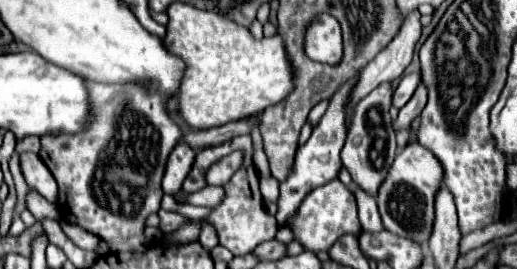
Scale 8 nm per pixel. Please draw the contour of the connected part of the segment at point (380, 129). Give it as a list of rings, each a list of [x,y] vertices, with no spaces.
[[[380,84],[378,88],[374,88],[368,96],[364,96],[356,106],[354,106],[354,114],[350,120],[350,128],[348,128],[348,138],[346,144],[342,148],[342,164],[344,168],[350,172],[352,180],[366,192],[374,192],[378,190],[378,184],[382,184],[382,180],[386,178],[386,172],[390,168],[390,164],[394,162],[396,156],[396,136],[392,130],[392,118],[390,118],[390,106],[392,106],[392,84]]]

